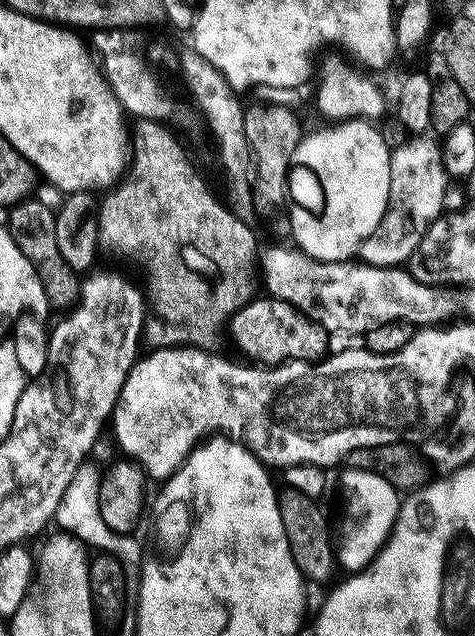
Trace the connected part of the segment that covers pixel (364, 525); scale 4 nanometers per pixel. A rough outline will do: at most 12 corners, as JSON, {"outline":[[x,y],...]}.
{"outline":[[343,468],[336,561],[370,568],[398,522],[400,493]]}

